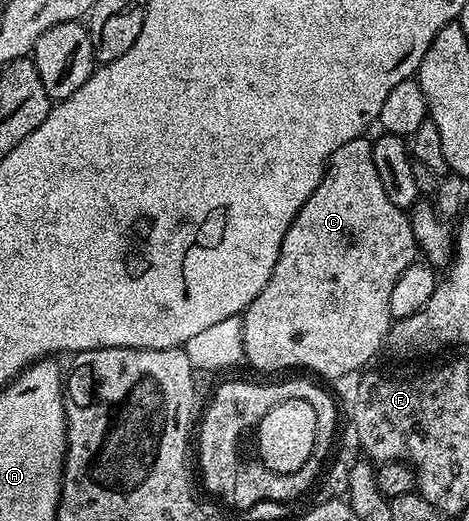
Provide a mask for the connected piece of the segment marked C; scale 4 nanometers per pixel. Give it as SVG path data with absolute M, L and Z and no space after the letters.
M363 137L348 141L348 145L340 145L336 153L326 162L326 172L316 185L312 197L304 201L300 213L292 221L288 233L284 233L284 241L280 245L280 257L272 269L272 277L268 277L268 285L260 289L260 293L252 302L247 305L242 315L242 328L244 329L244 359L251 363L258 371L286 371L289 367L307 367L318 375L327 375L330 379L338 379L341 375L350 375L353 371L361 372L367 366L366 362L381 349L382 343L387 342L392 326L388 300L392 293L396 280L408 265L412 265L419 258L418 242L412 233L410 216L405 210L396 205L384 193L384 185L380 185L380 177L376 173L376 165L372 165L372 142L369 138Z

